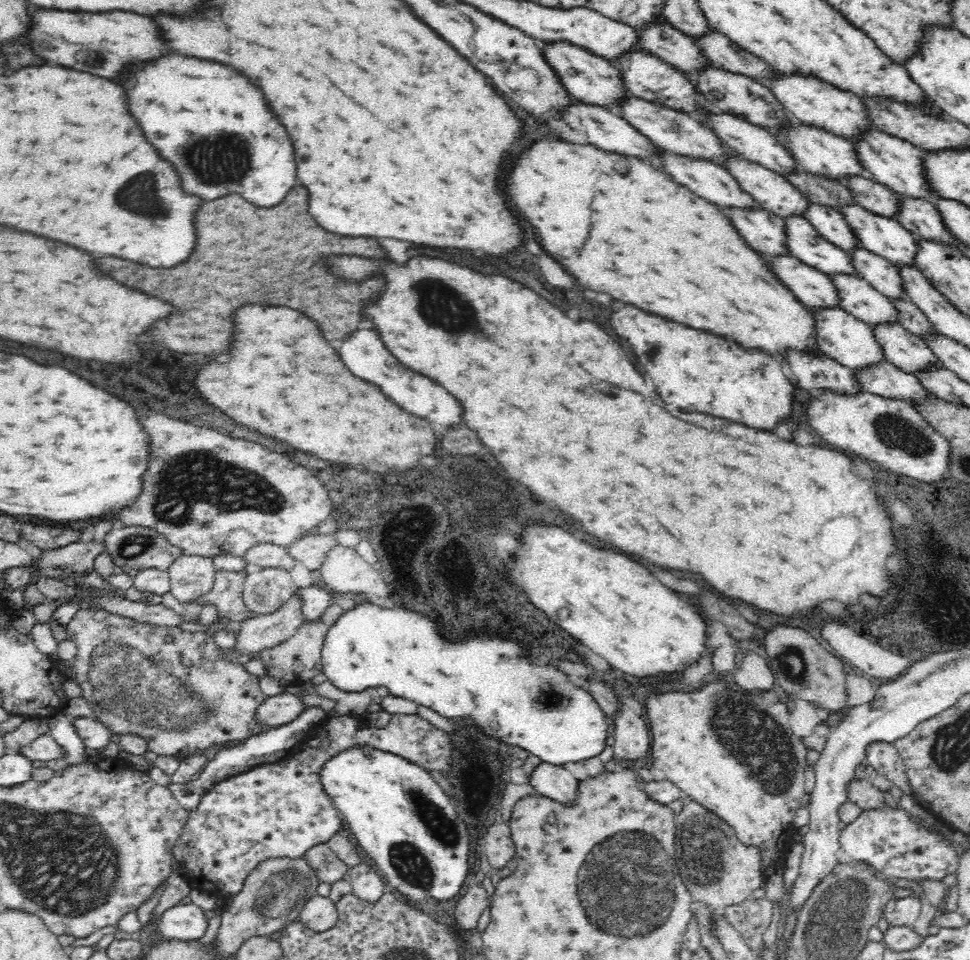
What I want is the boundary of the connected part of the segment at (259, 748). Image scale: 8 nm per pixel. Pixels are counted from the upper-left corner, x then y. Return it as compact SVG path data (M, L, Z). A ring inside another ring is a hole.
M310 709L301 712L292 722L284 724L276 730L268 730L260 735L252 735L248 739L245 739L241 744L234 747L222 748L217 752L214 752L214 758L208 760L200 770L198 770L196 780L184 784L178 784L176 782L170 783L166 787L174 798L177 798L181 805L187 810L190 810L196 802L198 802L198 796L202 794L202 790L206 786L210 786L212 782L218 782L219 779L224 779L228 775L234 775L238 771L246 770L248 767L258 766L258 764L276 763L276 760L280 760L282 756L288 754L288 750L299 741L306 739L306 734L311 731L315 731L317 727L324 721L324 716L327 714L320 709Z

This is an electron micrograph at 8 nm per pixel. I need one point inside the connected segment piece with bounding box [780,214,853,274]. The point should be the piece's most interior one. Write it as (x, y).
(800, 239)

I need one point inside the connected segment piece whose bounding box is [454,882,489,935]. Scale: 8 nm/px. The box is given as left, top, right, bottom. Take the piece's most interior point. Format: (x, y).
(469, 908)

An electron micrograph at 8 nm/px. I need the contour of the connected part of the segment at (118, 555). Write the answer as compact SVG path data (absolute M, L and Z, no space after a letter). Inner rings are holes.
M124 525L106 532L103 550L110 555L114 566L127 570L157 568L166 571L180 554L154 529Z

